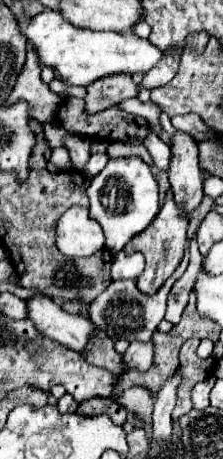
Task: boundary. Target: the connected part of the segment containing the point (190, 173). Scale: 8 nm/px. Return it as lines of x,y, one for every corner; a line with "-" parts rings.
179,132
171,138
171,170
169,170
169,186
175,196
177,206
183,206
183,214
189,216
203,198
203,178
199,172
197,144
187,132

